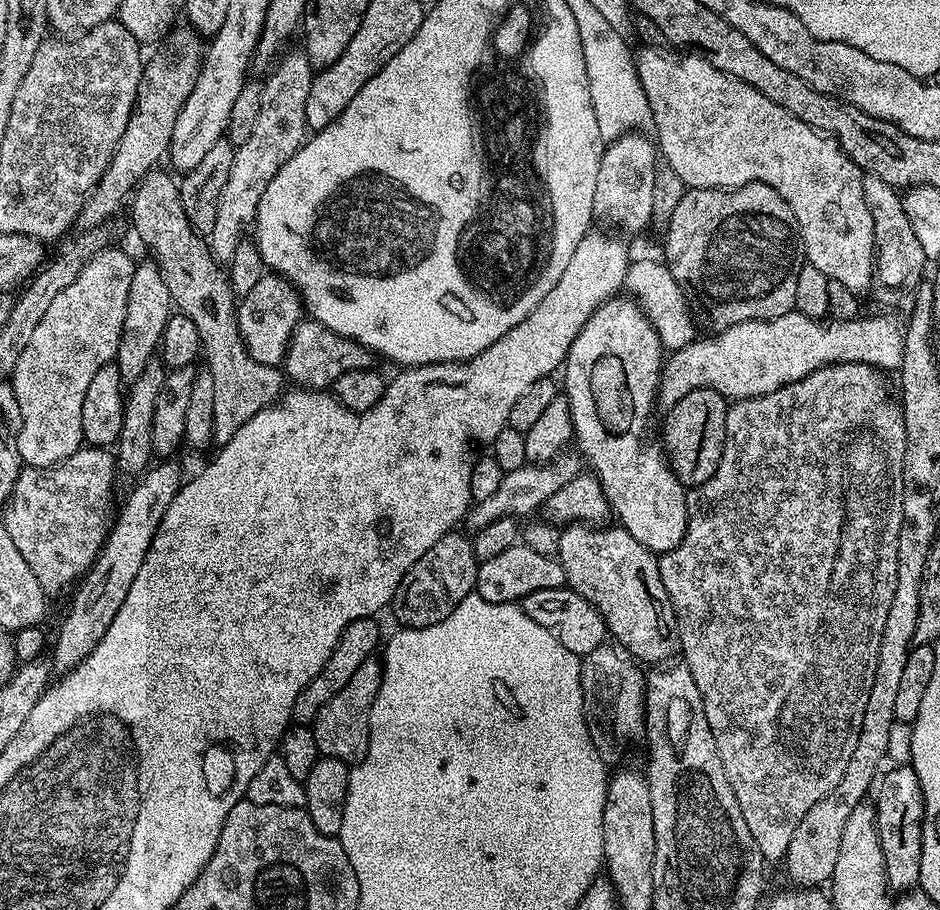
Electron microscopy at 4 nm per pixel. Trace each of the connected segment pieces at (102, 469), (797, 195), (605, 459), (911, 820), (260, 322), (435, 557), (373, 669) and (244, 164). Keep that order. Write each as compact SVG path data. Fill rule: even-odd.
M81 446L70 458L50 468L23 469L2 519L45 593L75 585L95 564L114 524L112 487L116 476L115 455L108 448L91 446Z
M647 46L641 47L639 50L641 52L637 51L634 56L636 73L642 82L642 90L650 102L654 129L656 128L656 134L660 138L659 153L661 150L665 160L672 167L669 168L671 175L677 176L688 188L741 188L747 184L765 184L778 190L778 194L782 194L782 198L788 203L790 210L794 210L794 218L800 227L800 243L804 249L807 263L822 270L822 274L826 274L829 280L842 282L842 286L846 286L846 290L851 292L863 294L868 287L873 287L876 267L876 235L874 234L874 218L870 214L870 206L866 204L866 194L864 193L865 173L845 154L839 140L834 139L833 136L827 136L817 128L811 128L806 122L802 122L802 118L798 118L794 114L790 114L790 110L778 106L778 102L770 102L770 98L766 98L766 94L754 90L754 86L718 70L718 66L711 64L702 54L667 56L667 51Z
M631 298L620 299L607 300L590 322L582 326L578 338L574 338L562 365L562 392L570 402L574 444L580 447L581 454L593 468L589 469L602 486L611 511L620 519L617 520L619 527L625 528L654 554L663 554L677 548L686 534L688 497L685 485L668 467L661 445L640 444L640 439L648 428L652 407L655 409L658 404L666 349L639 304Z
M911 766L889 768L889 772L885 771L879 781L880 793L874 797L876 825L882 842L882 858L886 862L888 887L893 893L903 894L920 883L924 794L918 774Z
M264 274L253 290L239 301L236 309L240 336L244 339L250 358L271 368L283 365L290 338L305 312L300 293L293 288L289 280L275 274Z
M453 530L434 542L434 546L430 546L430 550L426 550L426 554L422 554L422 558L418 558L410 570L406 570L390 605L390 612L396 615L397 625L405 628L434 626L451 614L462 598L473 595L478 561L471 539L458 533Z
M369 657L358 666L346 686L316 715L312 729L323 757L338 758L349 766L355 766L364 760L369 748L370 710L381 685L382 672L383 663L377 657Z
M296 50L289 56L281 55L275 67L267 73L268 81L263 81L262 84L262 110L258 112L254 130L250 130L250 138L246 138L246 142L242 142L236 148L234 166L230 168L230 178L226 178L226 186L222 188L222 194L218 200L218 218L214 218L214 230L210 234L210 247L217 261L228 262L231 260L245 237L243 234L248 228L248 223L256 220L258 202L262 198L262 194L266 194L266 186L270 186L270 182L275 180L278 170L282 170L282 166L286 166L288 159L304 143L308 128L306 94L310 94L313 75L314 69L310 58L302 50Z

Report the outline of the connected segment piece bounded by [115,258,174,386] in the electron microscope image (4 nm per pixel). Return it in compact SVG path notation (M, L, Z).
M151 258L137 263L130 278L130 294L126 294L126 318L122 326L122 334L118 342L115 363L122 374L125 385L131 386L142 370L146 370L149 361L154 358L160 347L162 330L166 330L166 322L174 311L170 298L170 290L166 290L166 282L162 278L159 266Z

